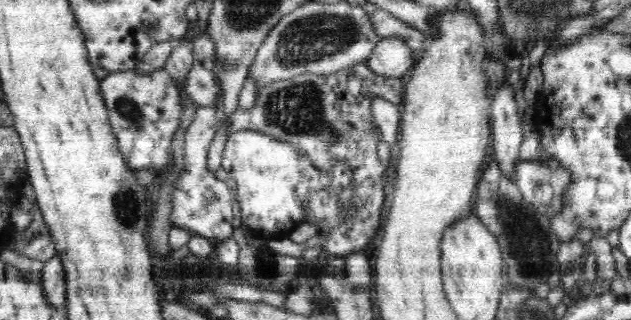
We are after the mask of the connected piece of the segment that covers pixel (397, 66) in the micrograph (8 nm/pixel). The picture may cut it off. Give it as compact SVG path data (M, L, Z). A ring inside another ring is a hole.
M397 36L383 38L376 45L373 55L365 61L370 72L389 78L404 78L415 66L416 56L411 48Z

